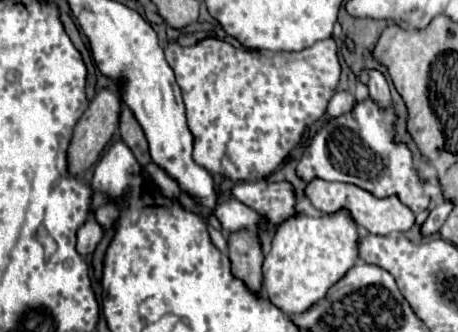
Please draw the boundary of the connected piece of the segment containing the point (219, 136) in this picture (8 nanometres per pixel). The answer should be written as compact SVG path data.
M203 38L195 46L179 46L177 42L171 42L165 48L165 58L175 70L177 84L183 92L189 130L195 136L195 162L207 172L225 176L233 182L263 180L275 172L275 168L299 144L303 130L323 116L341 74L333 38L315 42L301 52L243 50L219 38Z

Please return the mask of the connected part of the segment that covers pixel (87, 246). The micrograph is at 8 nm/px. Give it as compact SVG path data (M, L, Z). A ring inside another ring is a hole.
M95 218L85 220L83 226L79 226L79 230L77 230L77 252L81 256L89 256L95 250L95 246L99 244L101 236L103 236L103 230L95 222Z

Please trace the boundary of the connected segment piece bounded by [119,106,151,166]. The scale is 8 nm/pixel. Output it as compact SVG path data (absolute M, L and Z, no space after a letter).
M121 106L119 132L121 132L123 142L131 148L131 152L135 152L135 158L139 160L139 164L141 166L147 166L151 162L151 156L149 156L145 134L143 134L139 122L135 120L135 116L131 114L131 110L127 106Z

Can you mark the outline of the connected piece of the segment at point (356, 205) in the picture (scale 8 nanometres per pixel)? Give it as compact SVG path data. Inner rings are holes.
M321 178L311 180L305 186L305 196L311 200L311 204L321 210L323 214L331 214L337 212L341 208L349 208L353 214L353 220L357 222L357 226L365 228L371 234L391 234L391 232L405 232L413 226L415 222L415 214L403 206L399 202L399 198L395 196L387 196L387 198L377 198L371 192L355 186L355 184L345 184L345 182L327 182Z

